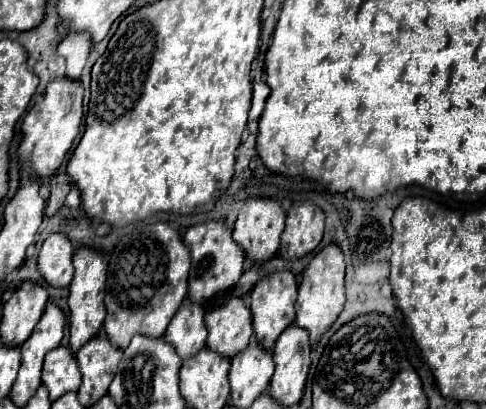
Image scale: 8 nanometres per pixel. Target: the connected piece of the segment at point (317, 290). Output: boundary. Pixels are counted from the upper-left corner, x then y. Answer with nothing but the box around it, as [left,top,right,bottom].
[295,242,345,340]

